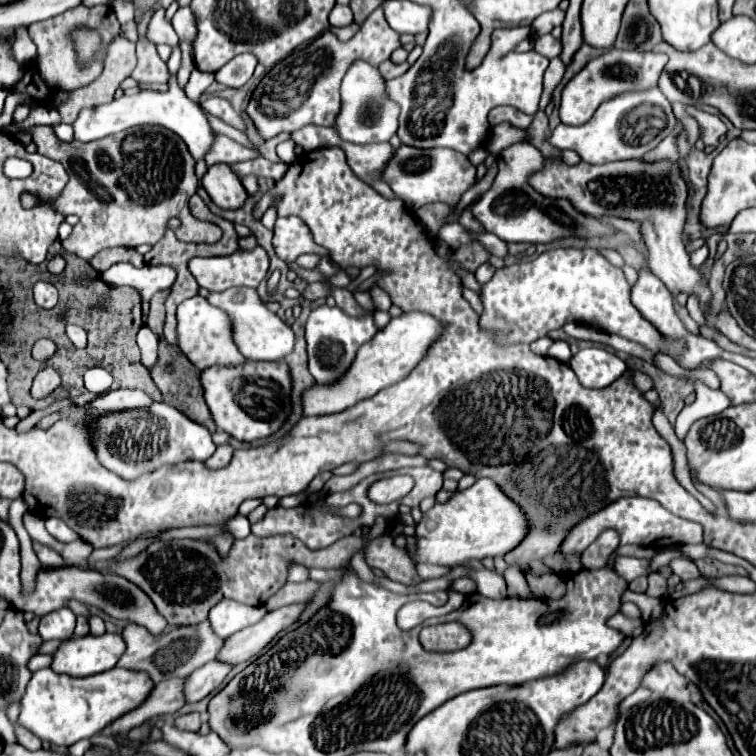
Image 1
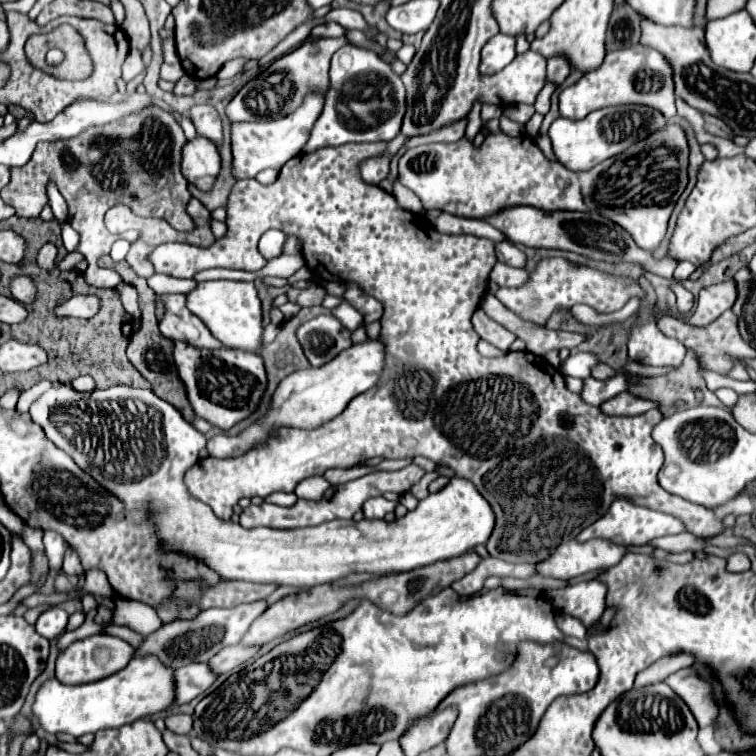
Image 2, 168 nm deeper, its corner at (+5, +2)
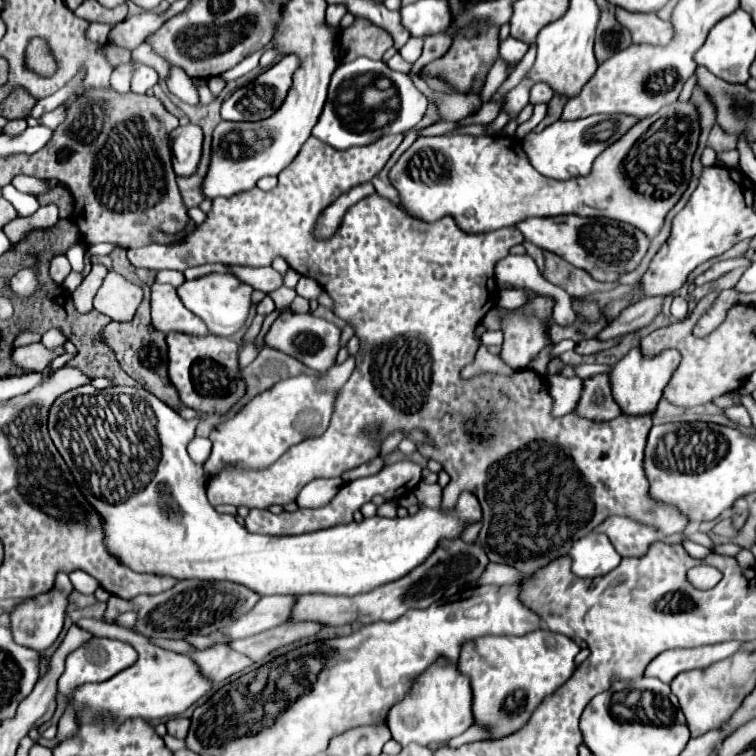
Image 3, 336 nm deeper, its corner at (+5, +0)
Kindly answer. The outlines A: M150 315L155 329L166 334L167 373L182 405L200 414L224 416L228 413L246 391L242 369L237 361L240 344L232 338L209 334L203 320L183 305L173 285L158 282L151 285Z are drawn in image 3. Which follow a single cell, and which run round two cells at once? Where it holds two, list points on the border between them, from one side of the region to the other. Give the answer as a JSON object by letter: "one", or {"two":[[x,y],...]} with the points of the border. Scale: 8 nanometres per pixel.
{"A":{"two":[[165,333],[170,330],[179,330],[183,333],[196,335],[208,334]]}}

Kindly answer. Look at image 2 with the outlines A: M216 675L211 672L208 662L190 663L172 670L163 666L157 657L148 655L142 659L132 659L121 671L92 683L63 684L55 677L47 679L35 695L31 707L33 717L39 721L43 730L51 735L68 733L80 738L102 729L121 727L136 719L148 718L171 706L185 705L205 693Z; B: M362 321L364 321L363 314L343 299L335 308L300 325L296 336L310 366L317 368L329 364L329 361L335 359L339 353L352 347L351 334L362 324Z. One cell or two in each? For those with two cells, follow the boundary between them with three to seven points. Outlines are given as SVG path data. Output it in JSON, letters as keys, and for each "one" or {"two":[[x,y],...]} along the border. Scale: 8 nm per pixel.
{"A":{"two":[[174,670],[174,699],[171,702],[172,705]]},"B":{"two":[[329,312],[341,323],[351,332]]}}

